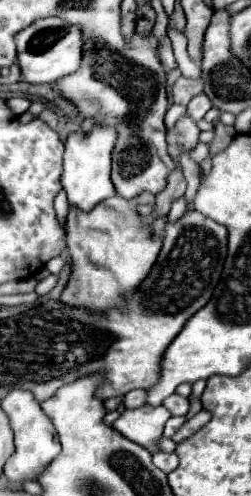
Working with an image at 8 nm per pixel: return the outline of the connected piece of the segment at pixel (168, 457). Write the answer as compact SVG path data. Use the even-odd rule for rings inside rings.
M164 451L154 453L152 455L152 461L164 473L172 473L178 467L178 455L176 453L164 453Z

